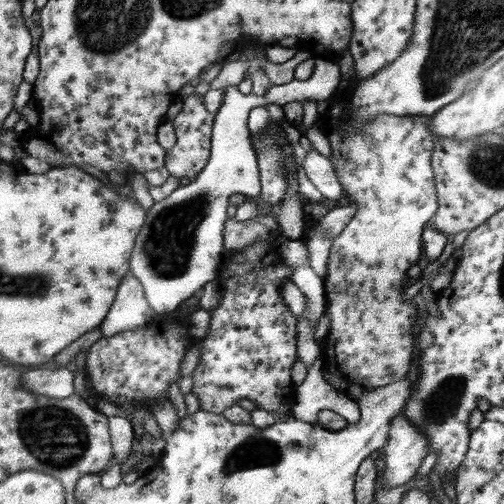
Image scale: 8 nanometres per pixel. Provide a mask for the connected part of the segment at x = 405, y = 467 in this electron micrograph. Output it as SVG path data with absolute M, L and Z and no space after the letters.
M402 415L390 421L388 441L382 449L384 472L378 473L375 485L384 490L402 487L414 479L422 459L430 453L428 438Z

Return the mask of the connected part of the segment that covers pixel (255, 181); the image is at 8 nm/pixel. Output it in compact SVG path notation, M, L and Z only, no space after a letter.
M317 57L314 72L306 80L271 85L264 95L244 95L238 85L224 86L222 105L214 115L210 158L194 181L179 185L168 197L155 202L134 241L130 272L142 285L150 308L159 315L179 310L187 298L197 296L201 288L216 279L224 256L226 209L233 194L249 197L261 193L259 169L254 146L247 128L248 114L254 107L273 103L283 107L305 99L330 100L341 81L338 58Z

